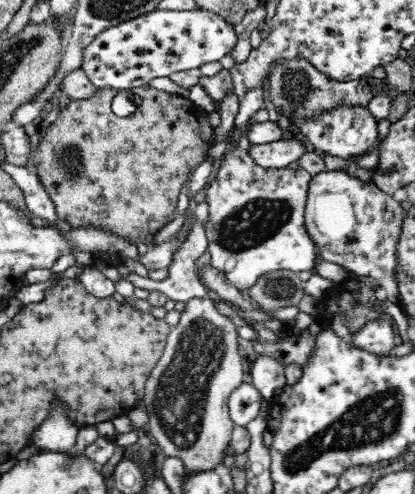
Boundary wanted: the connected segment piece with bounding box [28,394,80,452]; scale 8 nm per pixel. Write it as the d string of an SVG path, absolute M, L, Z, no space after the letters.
M54 394L48 403L50 403L50 410L48 410L44 422L40 422L32 430L32 434L28 438L28 446L34 445L40 449L47 448L54 452L69 452L76 444L80 424L68 416L69 408L63 398Z

